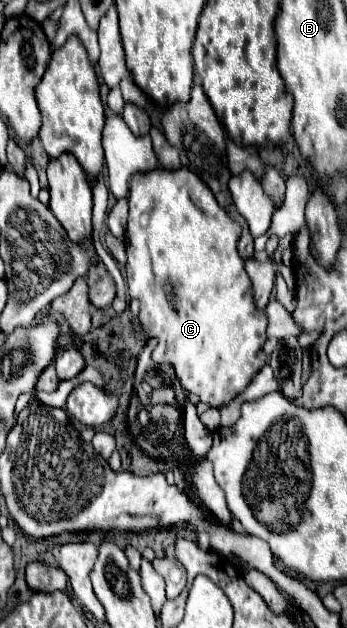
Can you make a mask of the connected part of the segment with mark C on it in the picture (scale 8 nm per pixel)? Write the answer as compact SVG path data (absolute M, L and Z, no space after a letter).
M163 169L133 175L129 181L129 225L127 225L127 291L141 303L141 325L159 345L153 361L171 363L183 389L195 393L203 403L225 405L241 393L253 375L267 363L263 345L267 341L265 313L255 309L251 281L237 255L241 227L217 205L211 189L189 169Z

